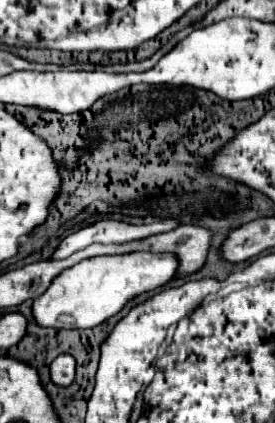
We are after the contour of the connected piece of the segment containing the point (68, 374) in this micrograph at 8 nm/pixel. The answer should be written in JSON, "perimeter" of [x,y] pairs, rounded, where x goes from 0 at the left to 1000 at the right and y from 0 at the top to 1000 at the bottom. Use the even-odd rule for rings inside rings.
{"perimeter":[[[215,839],[185,863],[178,863],[185,901],[215,915],[244,915],[273,896],[273,849],[258,839]]]}

